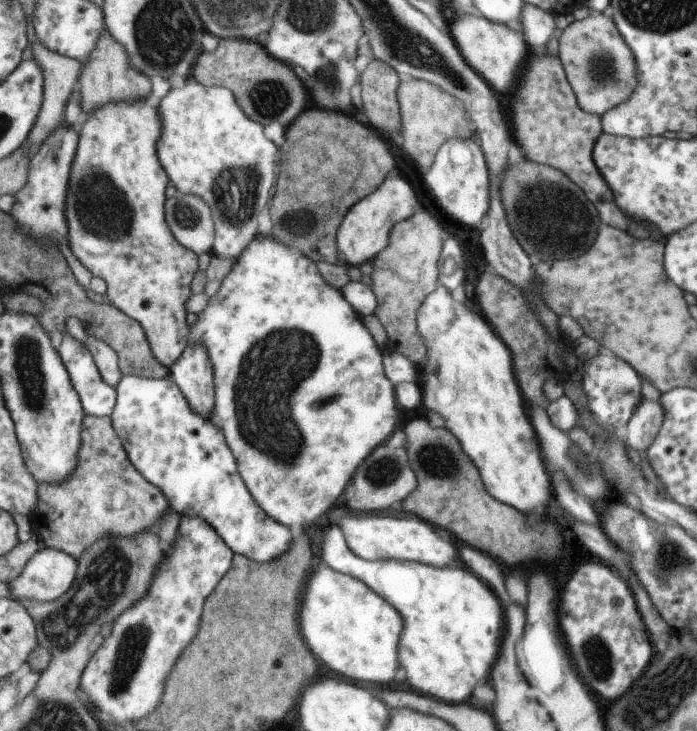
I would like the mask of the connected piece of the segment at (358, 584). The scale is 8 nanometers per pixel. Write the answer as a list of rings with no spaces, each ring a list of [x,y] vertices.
[[[324,563],[317,564],[309,574],[301,600],[301,638],[329,670],[364,686],[389,684],[395,670],[400,672],[397,642],[403,628],[401,620],[403,616],[391,604],[356,577],[337,572]]]

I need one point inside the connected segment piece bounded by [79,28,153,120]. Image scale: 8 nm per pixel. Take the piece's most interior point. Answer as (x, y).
(109, 76)

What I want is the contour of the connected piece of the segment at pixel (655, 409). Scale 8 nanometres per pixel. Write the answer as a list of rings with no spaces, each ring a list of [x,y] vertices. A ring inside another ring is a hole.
[[[640,400],[631,419],[627,424],[625,441],[627,447],[635,452],[645,452],[653,438],[660,432],[661,424],[664,422],[665,410],[661,408],[660,400]]]

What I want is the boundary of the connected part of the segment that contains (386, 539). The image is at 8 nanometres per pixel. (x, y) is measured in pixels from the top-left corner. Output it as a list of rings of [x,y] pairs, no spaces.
[[[375,513],[347,514],[339,520],[338,528],[344,534],[344,541],[357,557],[367,561],[401,560],[401,562],[417,562],[431,568],[445,568],[460,562],[457,550],[451,542],[443,541],[429,523],[418,518],[405,516],[379,516]]]

